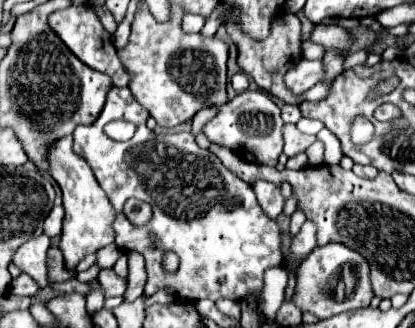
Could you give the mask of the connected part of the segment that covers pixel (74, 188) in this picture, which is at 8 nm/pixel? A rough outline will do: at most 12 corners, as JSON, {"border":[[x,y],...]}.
{"border":[[72,136],[48,150],[62,188],[60,250],[76,270],[114,242],[114,212]]}

